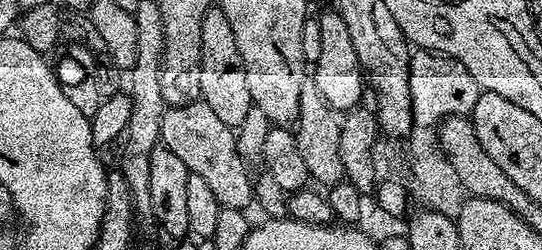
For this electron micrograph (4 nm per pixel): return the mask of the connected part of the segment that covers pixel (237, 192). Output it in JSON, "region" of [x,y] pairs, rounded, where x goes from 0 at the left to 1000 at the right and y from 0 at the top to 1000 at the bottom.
{"region":[[[363,400],[341,428],[303,432],[293,556],[299,592],[319,604],[352,692],[371,700],[393,764],[400,812],[415,836],[458,832],[467,804],[467,708],[456,696],[458,664],[441,612],[437,532],[408,476],[376,404]]]}

